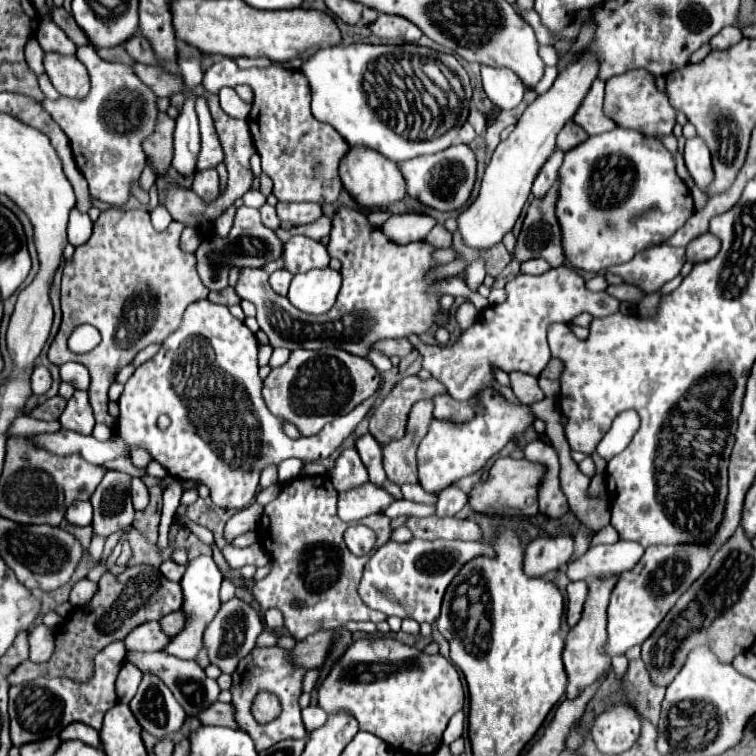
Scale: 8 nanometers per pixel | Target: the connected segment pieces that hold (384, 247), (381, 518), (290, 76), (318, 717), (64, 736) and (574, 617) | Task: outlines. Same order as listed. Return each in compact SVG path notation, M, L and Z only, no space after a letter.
M339 206L335 216L333 216L333 228L331 228L331 240L327 246L329 254L337 260L341 260L341 276L343 276L343 286L341 294L337 296L337 302L329 314L323 316L309 316L301 310L297 310L287 296L277 294L271 284L269 284L269 274L263 268L241 268L241 276L235 284L235 292L253 302L257 308L257 322L261 330L269 336L269 344L273 348L287 348L287 350L297 350L297 348L307 348L307 350L321 350L321 348L341 348L345 352L357 354L357 356L367 356L367 350L387 338L405 338L411 334L423 334L431 330L433 324L443 326L449 322L449 314L441 312L439 306L439 294L429 294L429 288L437 282L435 278L429 280L427 274L437 268L437 262L433 260L435 246L427 242L409 242L409 244L395 244L391 238L385 236L385 232L377 226L373 226L367 220L365 212Z
M371 514L363 520L359 520L359 524L365 524L369 526L371 530L375 530L376 542L373 551L375 551L379 546L383 546L385 542L391 540L391 534L393 534L393 528L391 528L391 520L385 516L385 514Z
M221 56L205 72L203 88L217 94L223 86L247 84L255 92L249 114L249 128L255 148L261 156L263 172L273 180L273 194L279 202L335 202L343 184L339 180L339 162L349 150L349 144L333 130L333 126L319 122L311 114L311 90L307 78L299 70L281 66L247 68L241 70L235 60Z
M307 706L307 708L303 708L303 724L305 724L307 732L313 732L319 726L323 726L325 720L327 720L327 712L321 710L319 706Z
M73 722L73 724L65 726L65 728L63 728L63 732L59 734L59 738L61 738L61 740L73 740L73 738L77 738L77 740L81 740L81 742L89 744L89 746L95 746L95 748L97 748L97 746L101 746L99 732L97 732L97 730L93 730L91 726L81 724L81 722Z
M569 582L567 586L567 624L573 628L583 612L583 604L587 598L587 582Z

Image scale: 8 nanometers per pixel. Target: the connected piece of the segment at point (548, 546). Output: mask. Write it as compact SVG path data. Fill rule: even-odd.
M561 534L555 538L537 538L525 546L523 572L531 578L541 578L551 570L561 568L571 560L573 536Z

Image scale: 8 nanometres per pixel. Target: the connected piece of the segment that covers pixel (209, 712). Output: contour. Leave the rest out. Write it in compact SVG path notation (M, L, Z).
M217 702L215 706L209 706L207 710L201 710L201 712L197 714L197 718L201 720L201 724L237 728L237 724L235 724L235 720L233 720L233 706L231 706L231 704Z

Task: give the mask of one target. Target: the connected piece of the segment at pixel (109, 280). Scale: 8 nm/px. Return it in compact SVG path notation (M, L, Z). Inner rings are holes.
M109 208L101 212L95 222L89 242L79 246L73 260L63 268L63 322L51 342L49 360L57 366L65 362L79 362L87 366L91 374L89 400L95 420L107 424L109 428L117 424L107 410L107 392L115 382L117 372L127 366L139 350L149 344L163 342L169 334L173 334L181 324L185 308L193 300L207 298L209 294L195 270L195 254L187 254L179 248L183 228L185 226L181 226L181 222L171 222L165 232L157 232L151 226L147 210ZM81 324L95 326L103 338L101 344L87 354L75 354L67 346L67 338Z

